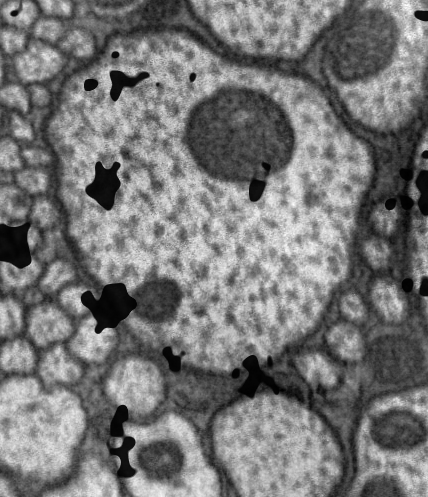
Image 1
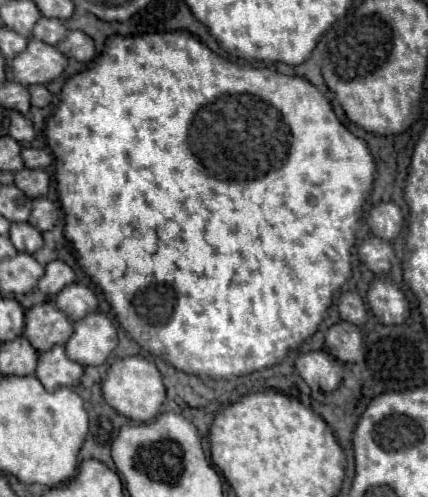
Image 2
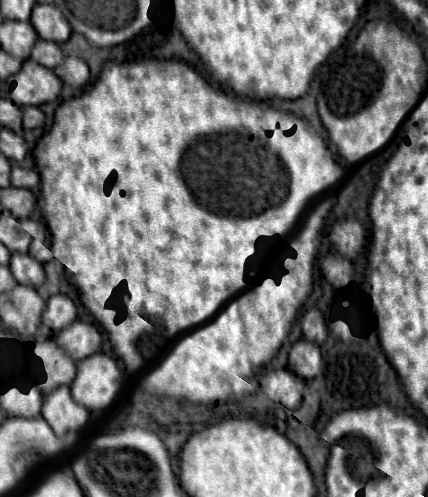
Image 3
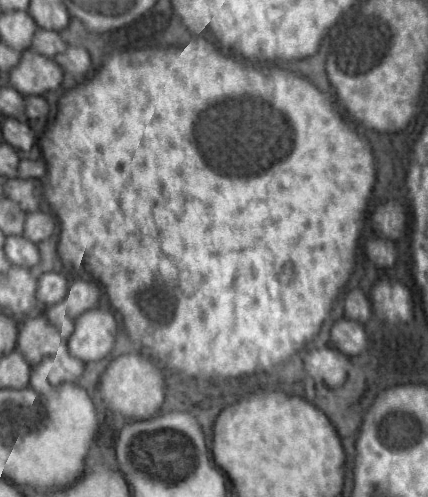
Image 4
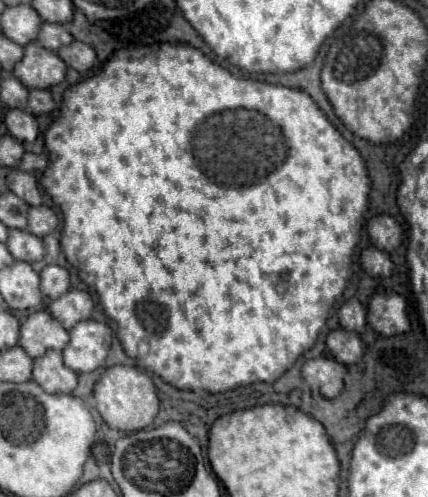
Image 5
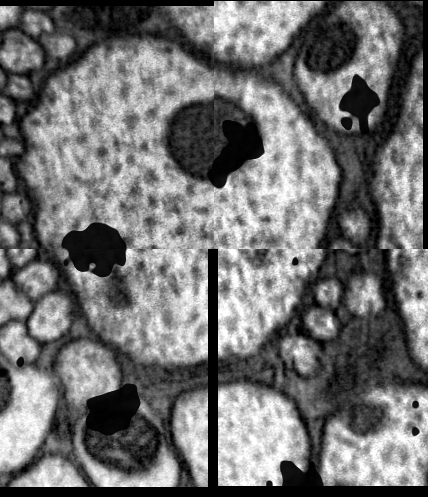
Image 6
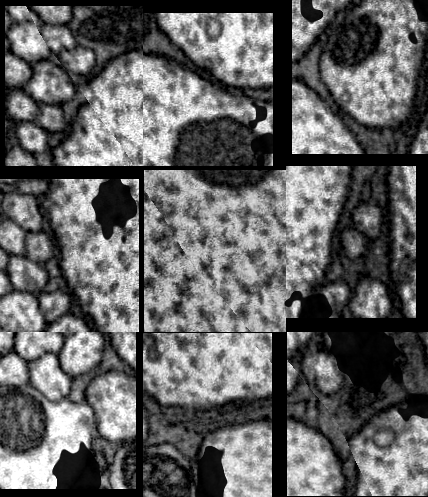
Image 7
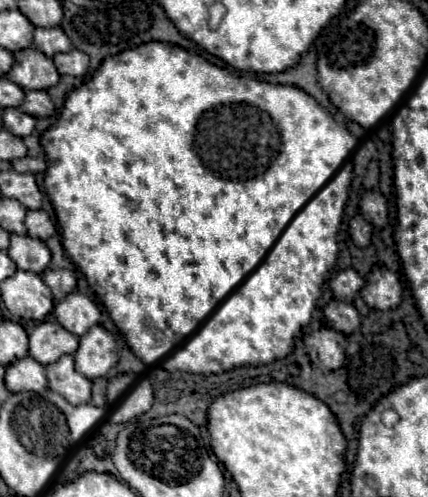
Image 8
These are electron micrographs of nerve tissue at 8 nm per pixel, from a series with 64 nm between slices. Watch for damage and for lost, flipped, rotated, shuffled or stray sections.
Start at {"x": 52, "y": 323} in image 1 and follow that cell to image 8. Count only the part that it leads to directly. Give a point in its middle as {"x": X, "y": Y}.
{"x": 47, "y": 342}

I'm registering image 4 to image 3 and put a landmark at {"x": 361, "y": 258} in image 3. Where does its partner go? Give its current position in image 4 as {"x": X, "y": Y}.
{"x": 404, "y": 236}

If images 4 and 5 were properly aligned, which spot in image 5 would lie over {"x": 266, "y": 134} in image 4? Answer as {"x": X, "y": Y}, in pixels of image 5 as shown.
{"x": 262, "y": 142}

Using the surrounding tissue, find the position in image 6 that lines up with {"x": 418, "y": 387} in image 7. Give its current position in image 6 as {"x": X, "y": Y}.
{"x": 395, "y": 375}

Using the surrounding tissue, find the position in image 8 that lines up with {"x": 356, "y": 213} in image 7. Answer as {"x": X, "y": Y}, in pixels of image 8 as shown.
{"x": 362, "y": 198}

